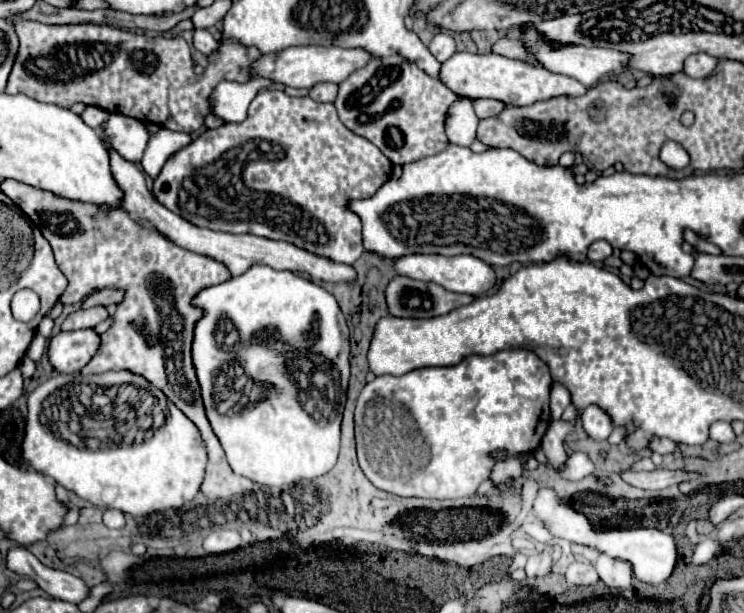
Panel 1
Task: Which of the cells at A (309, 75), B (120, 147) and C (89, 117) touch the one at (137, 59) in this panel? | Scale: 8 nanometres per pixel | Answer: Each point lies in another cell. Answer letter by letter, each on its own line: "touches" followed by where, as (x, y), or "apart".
A: touches (252, 64)
B: touches (129, 116)
C: touches (99, 108)

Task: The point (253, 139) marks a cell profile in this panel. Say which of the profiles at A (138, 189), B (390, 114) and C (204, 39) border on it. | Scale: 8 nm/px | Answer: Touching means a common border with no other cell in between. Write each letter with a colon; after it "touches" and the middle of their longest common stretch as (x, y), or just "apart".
A: touches (248, 233)
B: touches (359, 135)
C: apart

